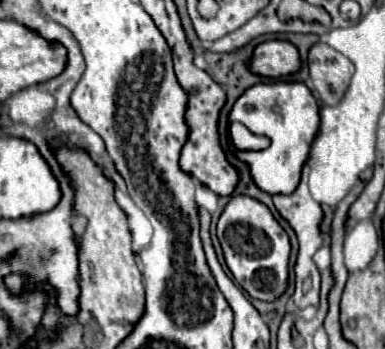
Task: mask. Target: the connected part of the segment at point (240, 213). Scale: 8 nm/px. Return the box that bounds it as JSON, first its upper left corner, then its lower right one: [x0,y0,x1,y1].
[217,195,291,301]

